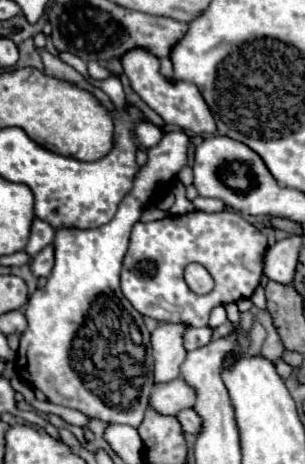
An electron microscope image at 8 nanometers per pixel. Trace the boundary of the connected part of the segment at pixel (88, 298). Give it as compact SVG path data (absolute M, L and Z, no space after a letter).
M173 130L173 132L165 132L161 142L153 148L147 150L147 164L139 166L139 172L135 174L135 182L133 182L133 188L131 192L121 200L119 204L119 210L115 214L115 218L105 224L105 226L99 226L99 228L91 228L91 230L79 230L79 228L57 228L55 230L55 238L53 238L53 248L55 248L55 266L51 270L51 274L47 276L47 284L45 288L41 290L35 290L31 296L29 296L29 302L25 306L25 318L27 318L27 330L21 332L21 346L19 346L19 358L17 358L17 372L23 380L31 382L33 388L41 390L53 404L59 404L59 406L69 406L73 410L79 410L83 412L85 416L89 418L99 418L99 420L105 420L105 422L111 422L111 424L129 424L129 426L139 426L141 420L143 420L143 414L147 410L147 404L149 404L149 394L151 394L151 388L153 388L153 354L151 354L151 344L149 344L149 330L143 322L143 316L131 306L131 302L121 294L121 288L119 288L119 272L121 272L121 264L123 264L123 256L129 248L129 236L131 236L131 228L133 224L141 218L141 212L147 204L151 204L159 192L159 188L163 188L163 184L169 184L171 178L187 164L187 144L189 144L189 138L185 132L181 130Z

